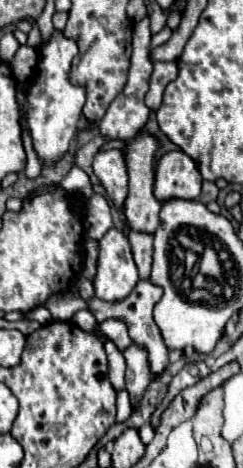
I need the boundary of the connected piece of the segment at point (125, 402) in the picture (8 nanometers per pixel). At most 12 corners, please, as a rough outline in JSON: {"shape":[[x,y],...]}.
{"shape":[[127,390],[117,394],[117,422],[131,416],[131,402]]}

